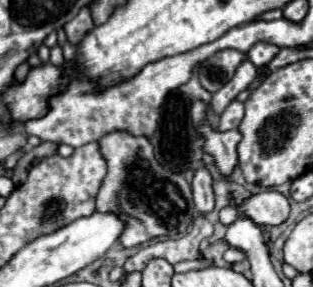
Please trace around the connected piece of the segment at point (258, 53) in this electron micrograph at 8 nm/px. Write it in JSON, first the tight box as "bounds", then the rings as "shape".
{"bounds":[247,43,279,67],"shape":[[[255,43],[255,45],[247,51],[247,57],[251,59],[251,63],[253,63],[255,67],[263,67],[263,65],[267,65],[277,53],[279,53],[279,47],[273,45],[273,43]]]}

